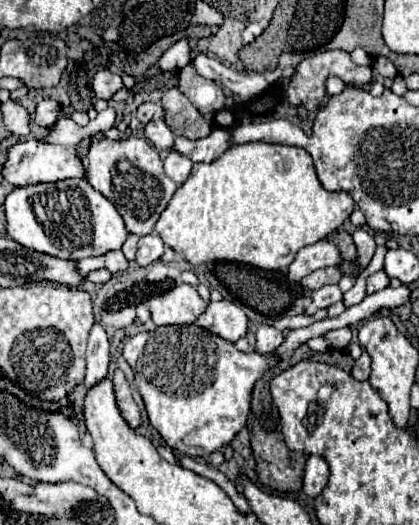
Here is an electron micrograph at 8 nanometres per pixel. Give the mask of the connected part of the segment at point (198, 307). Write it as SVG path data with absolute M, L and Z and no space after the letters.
M176 284L170 292L150 300L150 312L156 326L192 324L198 316L202 316L202 312L206 312L206 302L194 286Z

